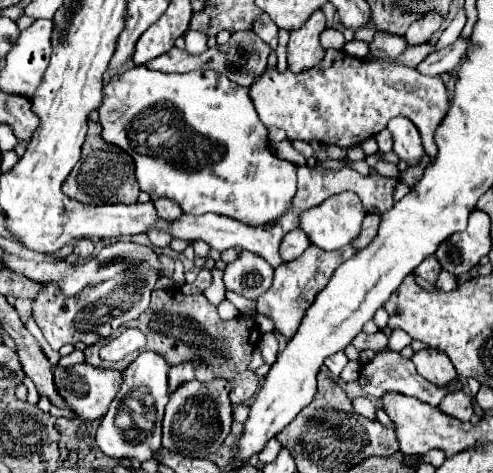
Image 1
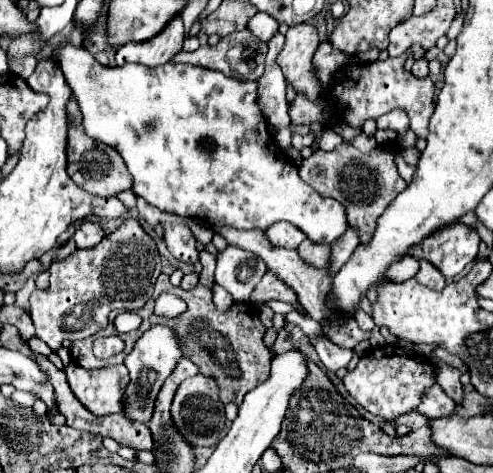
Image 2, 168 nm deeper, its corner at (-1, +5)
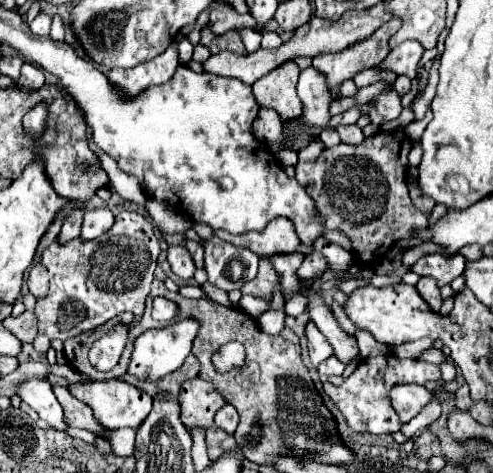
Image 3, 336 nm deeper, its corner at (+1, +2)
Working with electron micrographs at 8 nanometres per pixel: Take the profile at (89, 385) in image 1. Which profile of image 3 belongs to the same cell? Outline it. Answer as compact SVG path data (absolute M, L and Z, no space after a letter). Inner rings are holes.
M118 378L106 380L106 382L72 384L70 392L72 392L74 398L86 402L94 410L96 420L102 426L106 426L106 428L126 428L126 426L128 428L138 428L146 420L146 416L150 414L150 410L152 410L152 398L146 392L142 392L142 390L138 390L138 388L122 382Z

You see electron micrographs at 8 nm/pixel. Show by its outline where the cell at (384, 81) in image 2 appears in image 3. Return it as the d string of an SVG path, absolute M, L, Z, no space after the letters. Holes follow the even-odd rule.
M406 40L400 46L392 48L388 54L386 62L382 62L382 68L390 68L394 72L402 72L404 76L416 76L416 64L422 58L424 48L416 40ZM396 68L406 68L406 70L396 70Z

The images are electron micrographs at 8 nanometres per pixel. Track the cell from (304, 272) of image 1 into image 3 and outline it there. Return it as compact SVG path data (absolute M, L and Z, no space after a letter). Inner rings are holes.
M262 258L256 278L246 282L246 286L242 286L240 292L242 294L254 294L254 296L260 296L260 298L272 298L276 282L278 282L278 276L276 276L276 270L274 270L272 262Z

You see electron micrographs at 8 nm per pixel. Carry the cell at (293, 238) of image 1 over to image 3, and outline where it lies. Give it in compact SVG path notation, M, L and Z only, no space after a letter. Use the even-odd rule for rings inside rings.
M274 218L266 224L262 232L248 234L226 234L226 230L214 230L214 236L252 250L258 256L274 256L274 254L290 254L300 246L300 238L296 234L294 224L288 218Z

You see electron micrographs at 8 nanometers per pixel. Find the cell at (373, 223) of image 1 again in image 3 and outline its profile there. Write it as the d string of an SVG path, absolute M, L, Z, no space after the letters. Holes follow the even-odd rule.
M312 252L310 256L306 256L304 258L304 262L302 262L302 266L298 268L298 278L300 280L310 280L310 278L314 278L314 276L320 276L322 272L326 272L326 258L320 254L320 252Z

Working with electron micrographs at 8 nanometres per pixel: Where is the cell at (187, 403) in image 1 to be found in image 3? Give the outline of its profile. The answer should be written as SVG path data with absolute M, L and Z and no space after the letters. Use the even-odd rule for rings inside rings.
M192 378L182 384L180 388L180 408L182 408L182 422L186 428L202 426L210 428L214 424L214 414L224 406L222 394L216 392L210 382L202 378Z

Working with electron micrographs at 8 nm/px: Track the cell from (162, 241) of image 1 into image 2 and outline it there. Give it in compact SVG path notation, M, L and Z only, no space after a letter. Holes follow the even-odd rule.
M138 199L138 213L140 213L140 217L150 225L150 227L156 227L158 225L158 215L160 215L160 209L156 209L156 207L152 207L148 201L144 201L144 199Z

